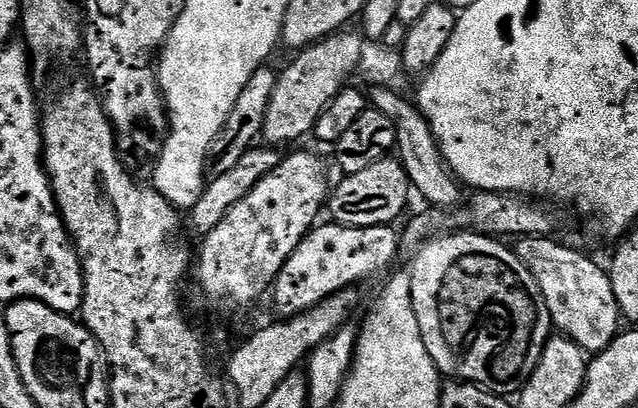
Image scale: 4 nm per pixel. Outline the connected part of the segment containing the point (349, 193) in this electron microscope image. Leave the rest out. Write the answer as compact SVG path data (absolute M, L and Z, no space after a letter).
M389 156L380 162L372 162L365 170L351 176L343 175L338 185L333 185L328 196L329 219L344 226L380 226L395 223L395 219L405 210L408 196L412 194L410 180L401 161Z

